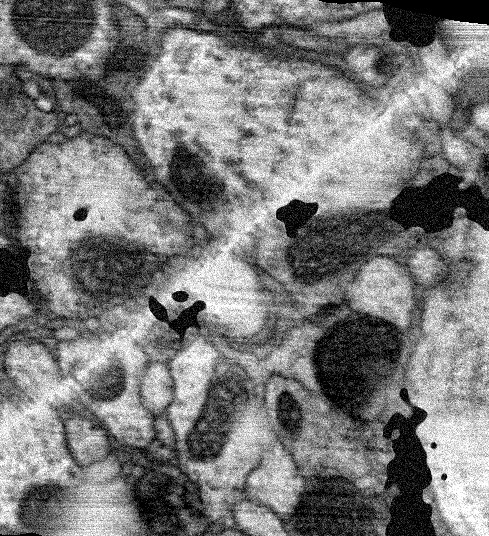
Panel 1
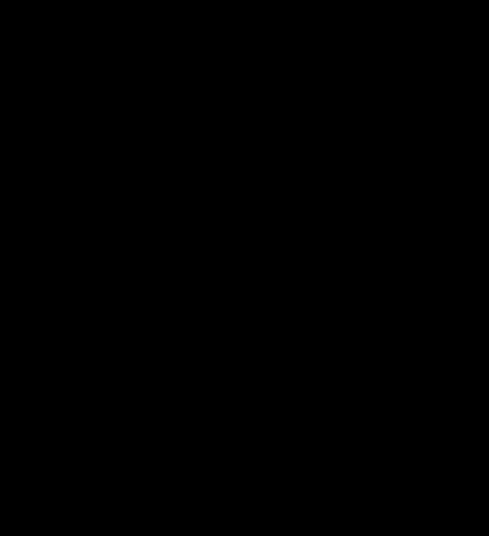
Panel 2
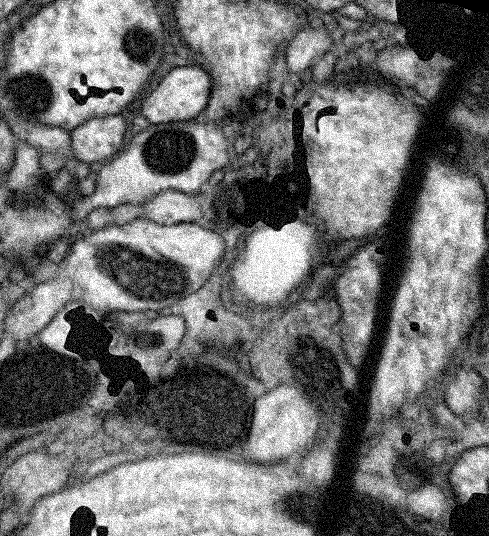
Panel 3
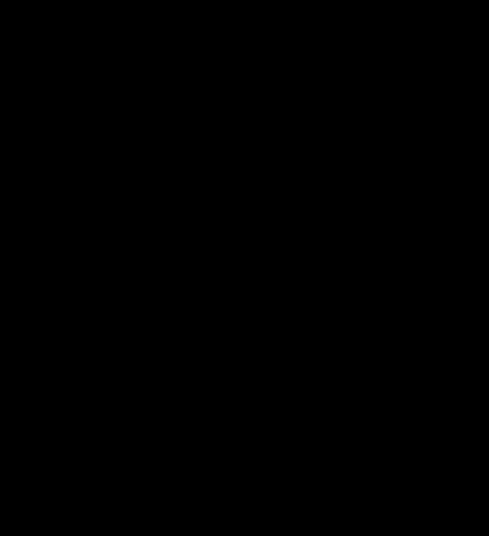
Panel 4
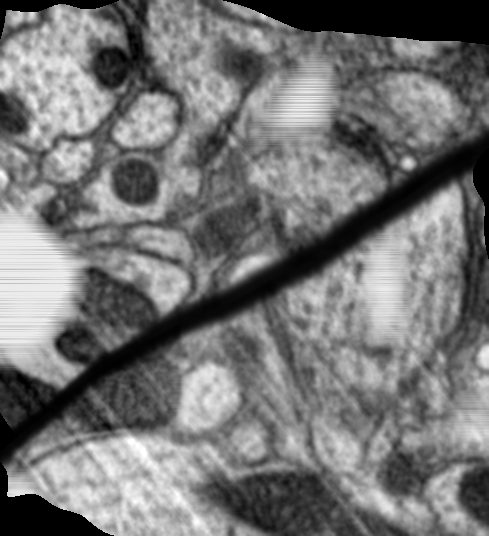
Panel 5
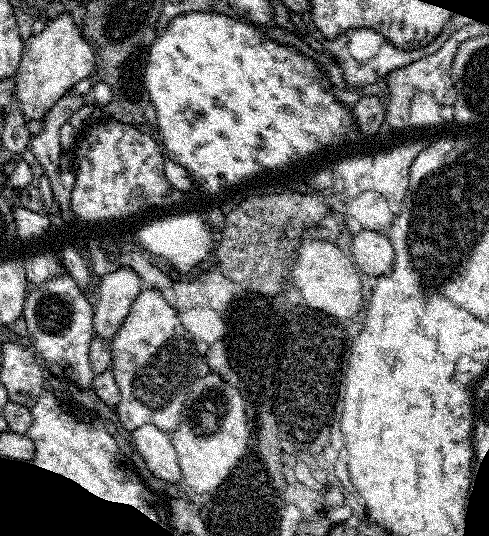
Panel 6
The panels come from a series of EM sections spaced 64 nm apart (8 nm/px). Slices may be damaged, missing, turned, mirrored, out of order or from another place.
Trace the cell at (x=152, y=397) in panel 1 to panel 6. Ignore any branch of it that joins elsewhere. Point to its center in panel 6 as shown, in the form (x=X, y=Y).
(x=117, y=294)

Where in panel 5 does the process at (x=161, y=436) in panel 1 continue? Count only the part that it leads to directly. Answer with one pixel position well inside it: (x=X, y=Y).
(x=105, y=236)

